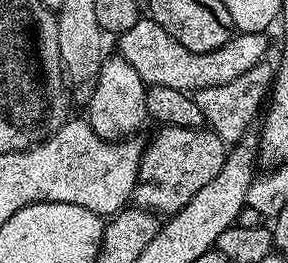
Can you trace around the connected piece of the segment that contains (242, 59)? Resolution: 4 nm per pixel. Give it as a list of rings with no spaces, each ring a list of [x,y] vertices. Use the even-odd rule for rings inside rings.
[[[143,16],[136,24],[135,28],[131,28],[126,34],[120,35],[121,50],[120,57],[127,60],[127,64],[131,64],[131,68],[135,68],[135,72],[139,72],[139,76],[149,86],[163,86],[165,88],[179,88],[186,92],[196,92],[203,88],[211,88],[219,84],[227,84],[237,77],[243,76],[243,72],[251,72],[251,68],[255,68],[255,64],[266,61],[269,50],[268,33],[264,34],[242,34],[234,33],[231,40],[227,40],[227,44],[223,44],[223,48],[215,48],[215,52],[191,52],[191,48],[183,48],[183,44],[179,44],[179,40],[175,40],[175,36],[171,36],[171,32],[163,32],[163,28],[155,19]]]

